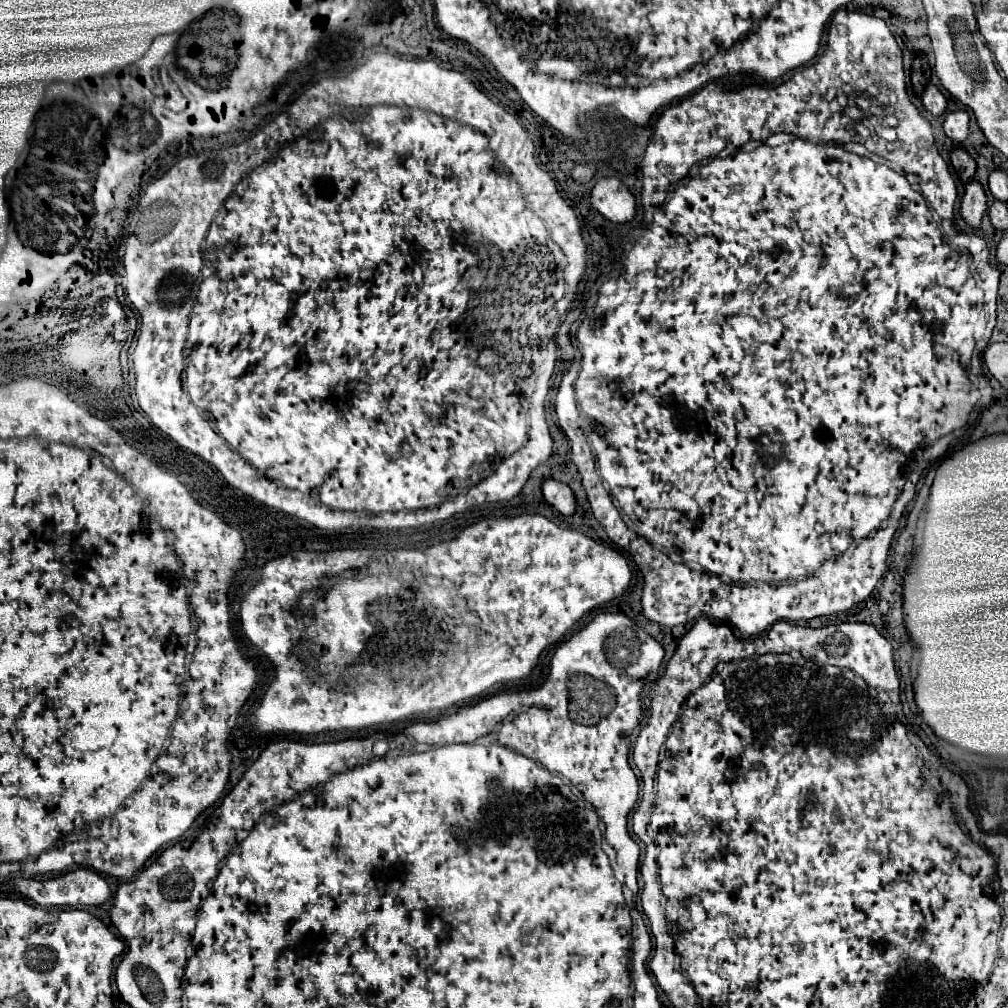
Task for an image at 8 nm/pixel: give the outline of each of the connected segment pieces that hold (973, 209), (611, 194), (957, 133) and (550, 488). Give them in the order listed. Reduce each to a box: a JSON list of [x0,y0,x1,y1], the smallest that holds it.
[[959,181,987,229],[591,177,637,223],[943,109,969,147],[543,479,577,515]]

